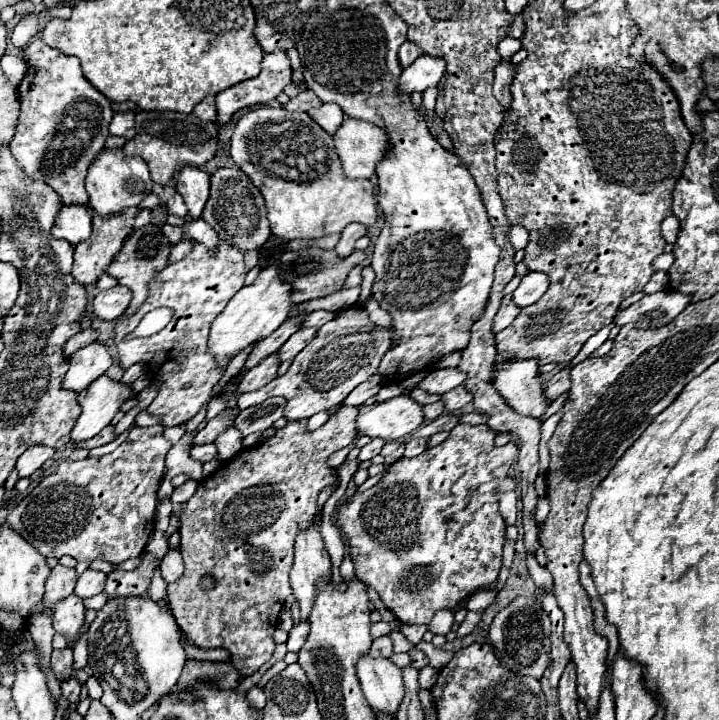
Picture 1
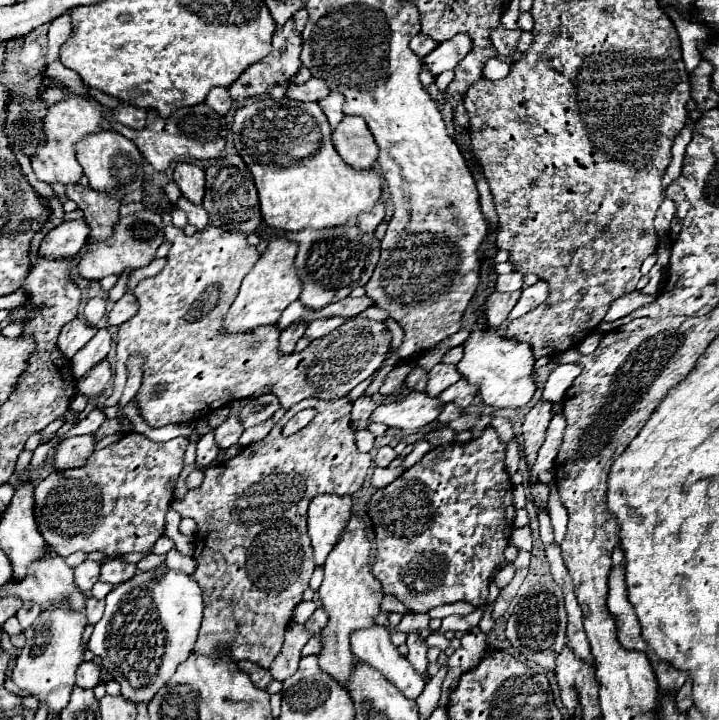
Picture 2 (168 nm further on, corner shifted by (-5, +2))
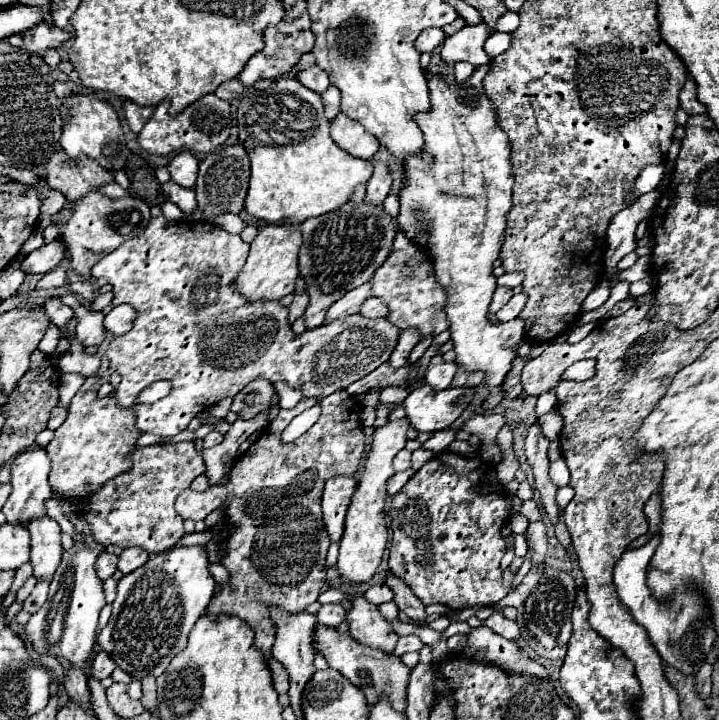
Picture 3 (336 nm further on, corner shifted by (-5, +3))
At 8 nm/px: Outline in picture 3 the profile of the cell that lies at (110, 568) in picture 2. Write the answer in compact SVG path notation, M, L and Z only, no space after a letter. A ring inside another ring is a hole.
M126 548L118 558L118 570L122 574L130 574L136 568L144 566L146 560L148 560L148 552L146 550L142 550L142 548Z

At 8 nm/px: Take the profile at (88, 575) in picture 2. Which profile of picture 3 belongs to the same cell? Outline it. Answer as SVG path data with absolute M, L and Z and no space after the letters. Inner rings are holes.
M102 552L102 556L98 556L98 564L96 564L98 578L100 578L100 580L110 578L110 576L116 572L116 562L118 562L118 556L108 554L108 552Z

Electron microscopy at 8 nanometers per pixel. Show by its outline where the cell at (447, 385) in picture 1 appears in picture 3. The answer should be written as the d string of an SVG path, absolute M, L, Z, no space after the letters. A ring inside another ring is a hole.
M436 362L436 364L428 366L424 382L434 390L446 390L450 386L452 378L456 376L456 370L458 370L458 364L454 364L454 362Z

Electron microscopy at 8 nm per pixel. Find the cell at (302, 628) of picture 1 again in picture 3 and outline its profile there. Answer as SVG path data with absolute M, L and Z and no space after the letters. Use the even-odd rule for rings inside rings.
M324 604L316 614L318 624L324 626L338 626L346 618L346 610L340 604Z

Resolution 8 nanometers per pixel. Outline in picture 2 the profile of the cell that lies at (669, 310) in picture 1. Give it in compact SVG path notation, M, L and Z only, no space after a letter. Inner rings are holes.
M640 291L626 293L626 295L622 295L622 297L618 297L616 301L610 303L610 309L608 309L604 321L606 321L606 323L614 323L614 321L618 321L620 317L628 315L630 311L634 311L634 309L638 309L638 307L650 303L650 301L654 301L654 295L644 295L644 293L640 293Z

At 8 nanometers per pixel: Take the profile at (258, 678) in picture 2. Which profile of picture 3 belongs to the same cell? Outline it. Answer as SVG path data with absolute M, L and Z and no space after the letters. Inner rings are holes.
M274 658L268 660L268 668L270 668L270 672L272 672L272 684L274 684L274 690L276 690L278 694L286 692L286 690L288 690L288 672L284 672L282 664L276 662Z

